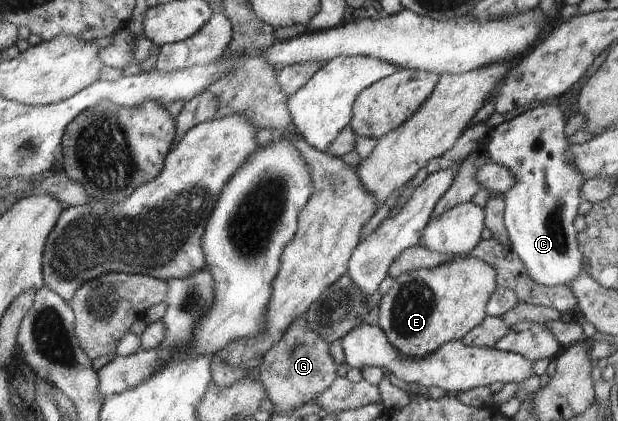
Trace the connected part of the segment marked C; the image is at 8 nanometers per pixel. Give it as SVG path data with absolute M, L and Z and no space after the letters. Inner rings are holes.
M539 105L492 128L489 142L485 146L491 162L505 165L516 178L516 183L506 192L504 199L504 223L510 237L511 250L521 259L531 280L537 284L571 289L573 279L584 269L584 258L578 247L578 232L573 227L573 220L583 201L580 188L585 180L567 162L565 156L566 148L570 145L564 140L566 122L557 105Z

